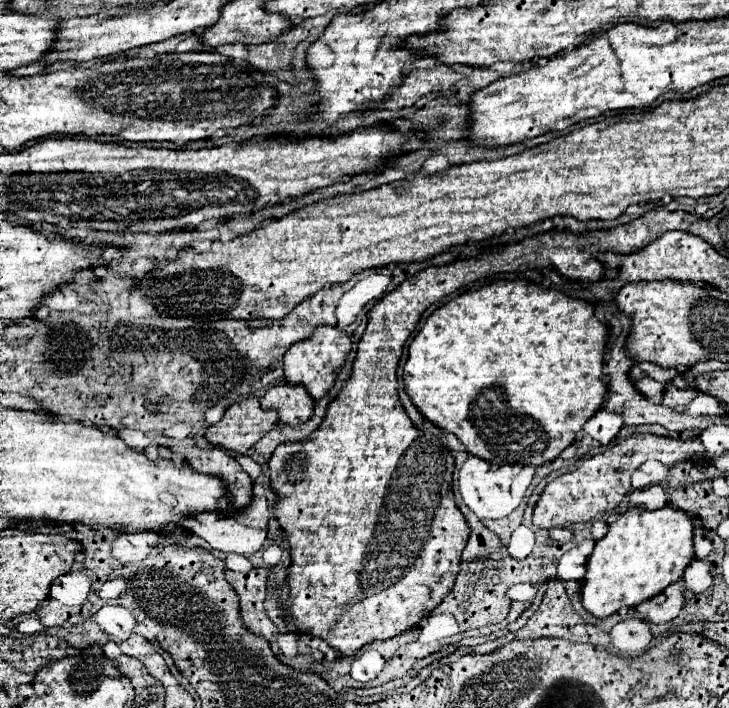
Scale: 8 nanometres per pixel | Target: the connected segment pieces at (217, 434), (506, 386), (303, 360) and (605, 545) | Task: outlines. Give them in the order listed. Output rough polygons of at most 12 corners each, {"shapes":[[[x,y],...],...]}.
{"shapes":[[[250,396],[232,404],[204,438],[246,454],[276,422]],[[498,280],[408,348],[420,414],[540,466],[602,408],[590,304]],[[322,326],[284,354],[288,384],[314,400],[334,384],[352,350],[338,326]],[[628,508],[596,540],[582,606],[608,618],[678,578],[692,520]]]}

